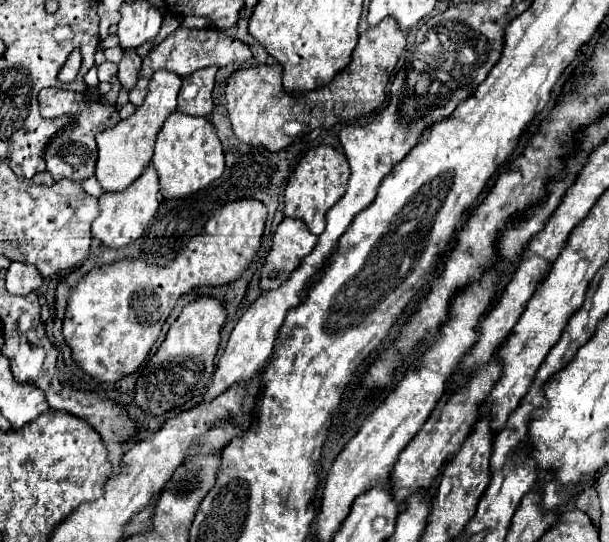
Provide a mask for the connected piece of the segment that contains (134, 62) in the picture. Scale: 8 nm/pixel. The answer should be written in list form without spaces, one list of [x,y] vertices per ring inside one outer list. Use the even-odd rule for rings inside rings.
[[[123,49],[123,59],[119,63],[119,81],[121,87],[131,89],[137,83],[137,73],[141,69],[141,57],[135,53],[135,49]]]

